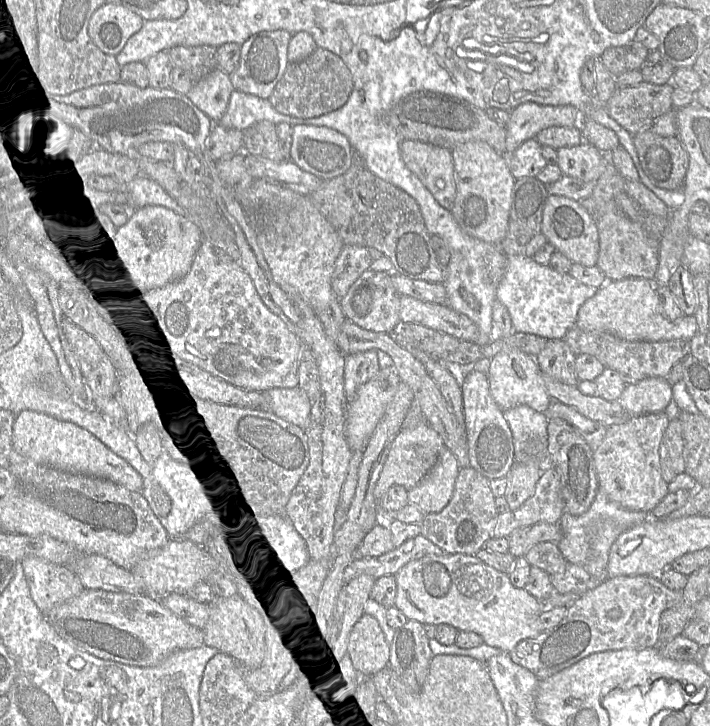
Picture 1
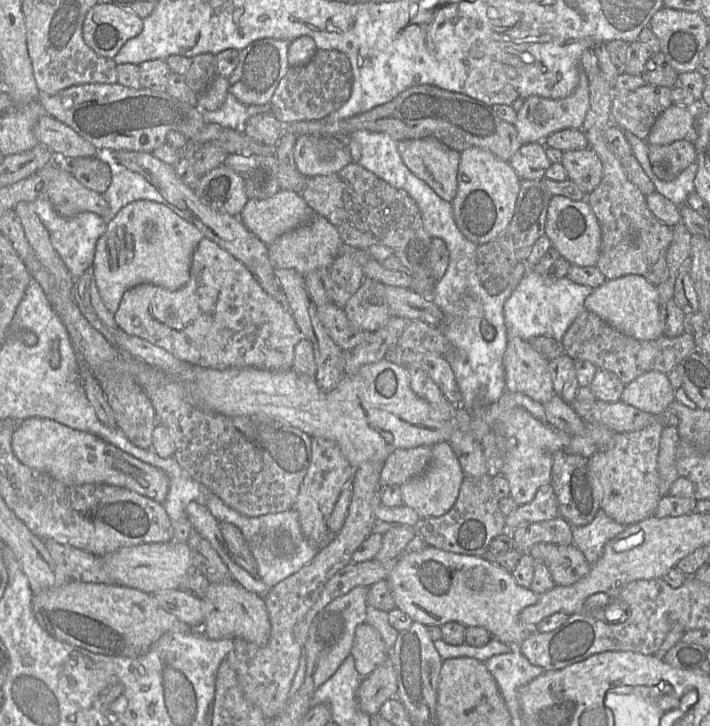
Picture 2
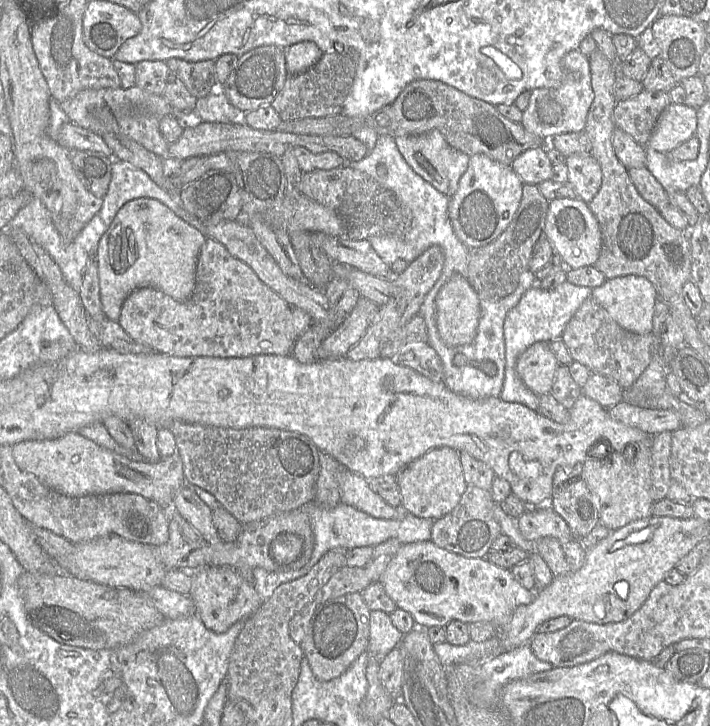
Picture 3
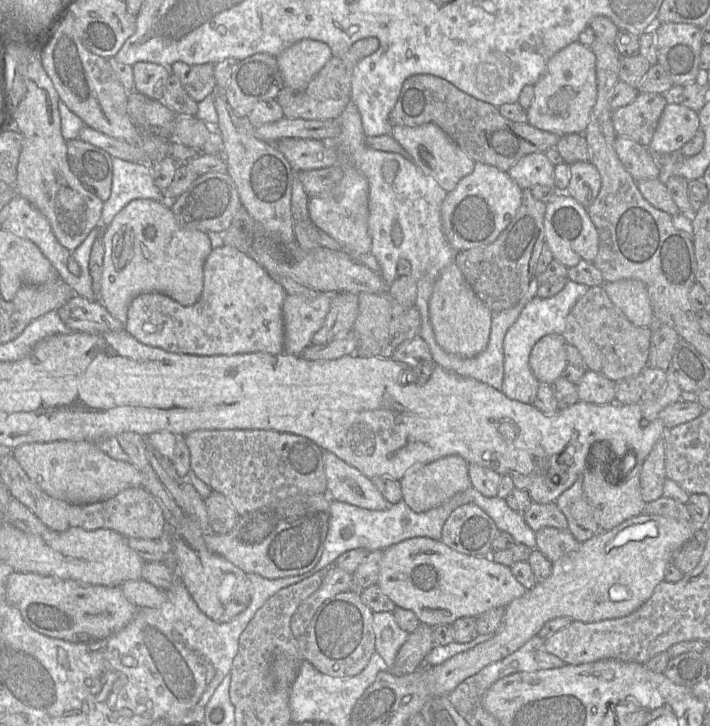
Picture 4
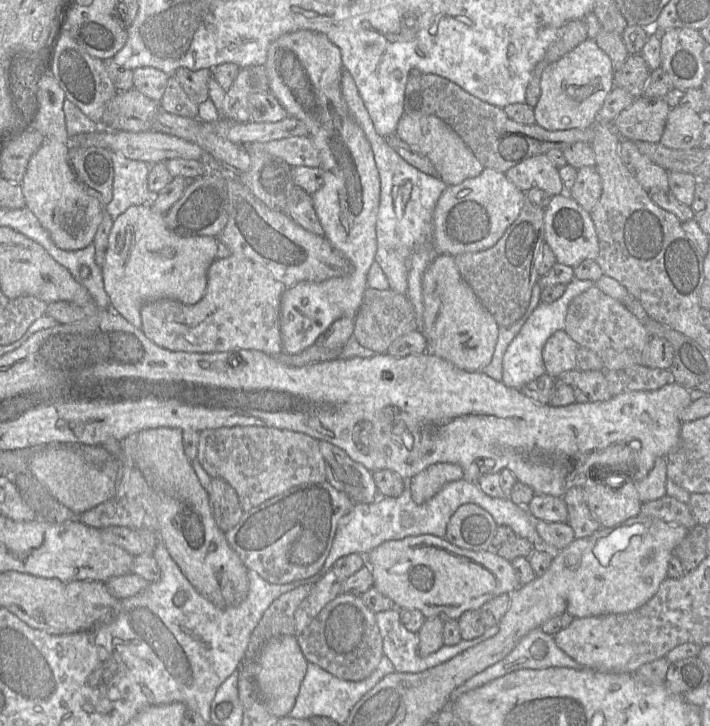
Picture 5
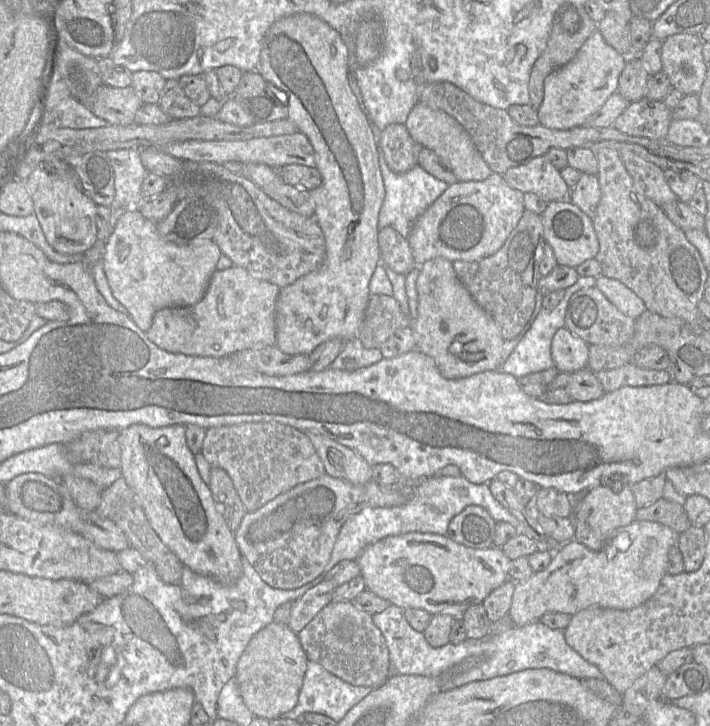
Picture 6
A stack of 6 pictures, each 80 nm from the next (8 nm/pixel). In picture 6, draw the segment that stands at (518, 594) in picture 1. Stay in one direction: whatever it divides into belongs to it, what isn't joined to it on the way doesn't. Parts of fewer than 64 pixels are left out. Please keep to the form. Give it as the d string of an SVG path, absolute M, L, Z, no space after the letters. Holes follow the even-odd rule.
M409 532L388 536L368 545L357 558L366 589L402 609L423 609L431 615L449 614L460 618L464 611L480 604L509 579L510 560L501 548L474 549L458 544L447 535Z

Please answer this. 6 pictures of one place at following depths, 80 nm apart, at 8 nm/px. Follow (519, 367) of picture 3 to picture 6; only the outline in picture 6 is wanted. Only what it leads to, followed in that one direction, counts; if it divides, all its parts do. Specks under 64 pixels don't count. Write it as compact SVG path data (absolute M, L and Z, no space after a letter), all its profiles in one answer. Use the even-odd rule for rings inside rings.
M563 327L553 336L551 357L560 373L572 374L587 368L589 345Z

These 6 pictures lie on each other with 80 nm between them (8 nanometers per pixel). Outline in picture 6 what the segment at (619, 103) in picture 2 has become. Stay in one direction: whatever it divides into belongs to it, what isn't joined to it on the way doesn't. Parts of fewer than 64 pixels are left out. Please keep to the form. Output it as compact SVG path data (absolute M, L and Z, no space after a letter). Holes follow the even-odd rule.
M644 97L630 103L613 127L628 136L661 140L666 139L672 120L672 110L663 101Z

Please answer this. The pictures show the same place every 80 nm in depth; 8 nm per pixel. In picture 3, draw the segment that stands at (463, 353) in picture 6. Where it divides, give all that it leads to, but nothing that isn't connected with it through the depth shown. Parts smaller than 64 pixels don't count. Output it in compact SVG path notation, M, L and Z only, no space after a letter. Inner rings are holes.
M456 273L441 287L435 299L440 337L449 346L473 342L480 317L480 298L467 278Z

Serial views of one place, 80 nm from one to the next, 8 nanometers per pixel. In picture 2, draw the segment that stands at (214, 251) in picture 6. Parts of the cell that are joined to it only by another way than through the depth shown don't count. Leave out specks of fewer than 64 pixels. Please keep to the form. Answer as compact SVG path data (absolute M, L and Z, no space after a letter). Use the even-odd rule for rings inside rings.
M136 200L120 209L97 240L91 266L109 312L114 315L123 294L137 285L149 283L171 291L184 287L190 278L192 255L203 237L193 223L161 203Z

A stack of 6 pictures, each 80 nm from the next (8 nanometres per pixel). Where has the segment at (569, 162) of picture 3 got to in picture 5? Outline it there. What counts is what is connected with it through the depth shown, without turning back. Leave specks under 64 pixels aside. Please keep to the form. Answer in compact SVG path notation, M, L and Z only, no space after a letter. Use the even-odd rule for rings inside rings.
M595 166L578 169L576 180L572 188L566 190L566 194L590 213L602 194L602 181Z

